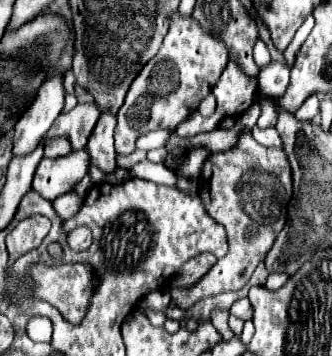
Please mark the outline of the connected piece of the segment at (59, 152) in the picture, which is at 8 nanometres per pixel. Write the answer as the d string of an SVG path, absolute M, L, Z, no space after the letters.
M55 137L55 139L49 139L45 143L45 157L51 157L51 159L59 159L63 155L67 155L71 151L71 145L65 137Z

